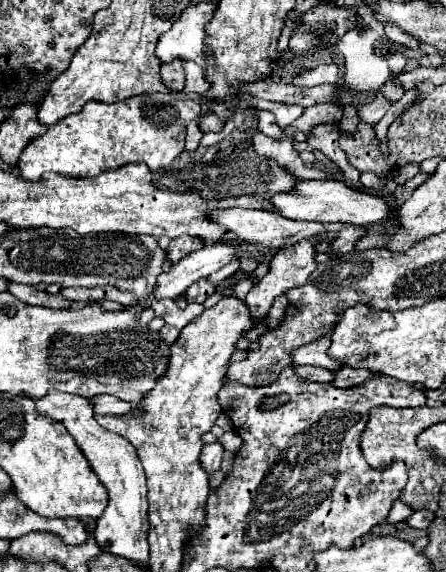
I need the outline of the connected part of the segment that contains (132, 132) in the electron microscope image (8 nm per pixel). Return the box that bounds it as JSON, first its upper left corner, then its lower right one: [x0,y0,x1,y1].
[18,94,202,180]

